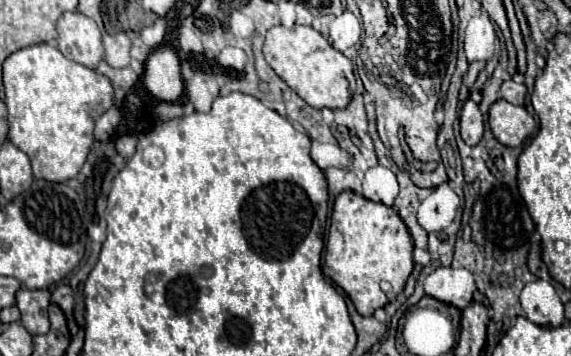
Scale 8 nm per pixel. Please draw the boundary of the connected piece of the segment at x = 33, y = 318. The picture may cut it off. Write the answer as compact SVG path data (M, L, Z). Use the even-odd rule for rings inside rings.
M21 288L17 294L17 308L21 312L21 324L25 330L33 336L37 334L47 334L49 330L49 318L47 318L47 308L49 308L49 290L29 290Z

